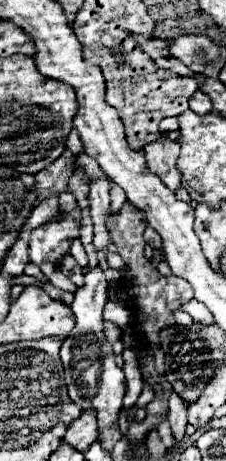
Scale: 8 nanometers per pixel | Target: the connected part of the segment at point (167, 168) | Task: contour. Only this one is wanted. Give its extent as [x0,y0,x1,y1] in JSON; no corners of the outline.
[144,132,180,192]

